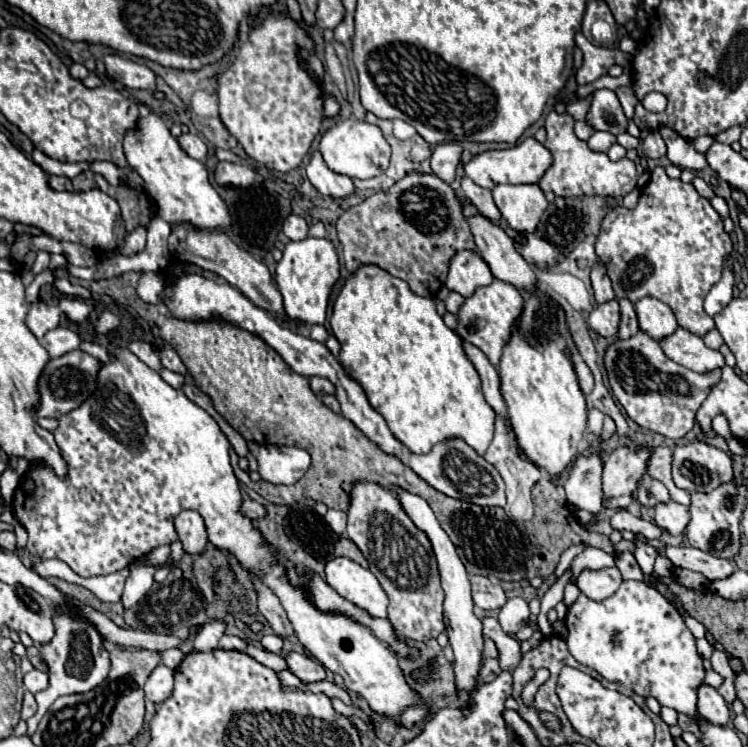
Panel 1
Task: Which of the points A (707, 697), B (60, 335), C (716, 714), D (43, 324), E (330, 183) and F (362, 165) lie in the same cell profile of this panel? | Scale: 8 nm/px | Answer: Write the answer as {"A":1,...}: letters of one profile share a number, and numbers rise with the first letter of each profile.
{"A":1,"B":2,"C":1,"D":3,"E":4,"F":5}

